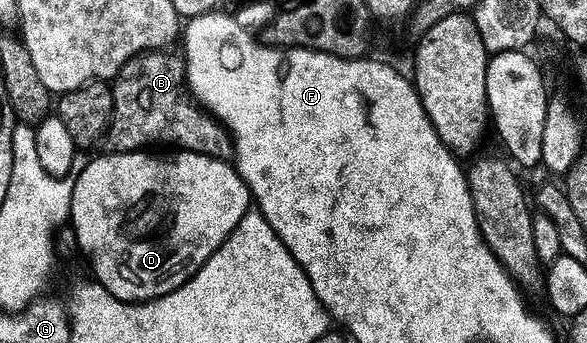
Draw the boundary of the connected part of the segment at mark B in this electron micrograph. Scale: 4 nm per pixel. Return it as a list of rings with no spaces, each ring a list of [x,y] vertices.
[[[151,52],[133,58],[127,66],[113,79],[114,120],[110,123],[108,142],[111,142],[113,153],[132,154],[145,151],[147,148],[177,148],[193,154],[203,154],[221,162],[230,162],[234,157],[234,140],[229,130],[218,122],[207,110],[199,106],[190,93],[186,82],[186,60],[181,53]]]

